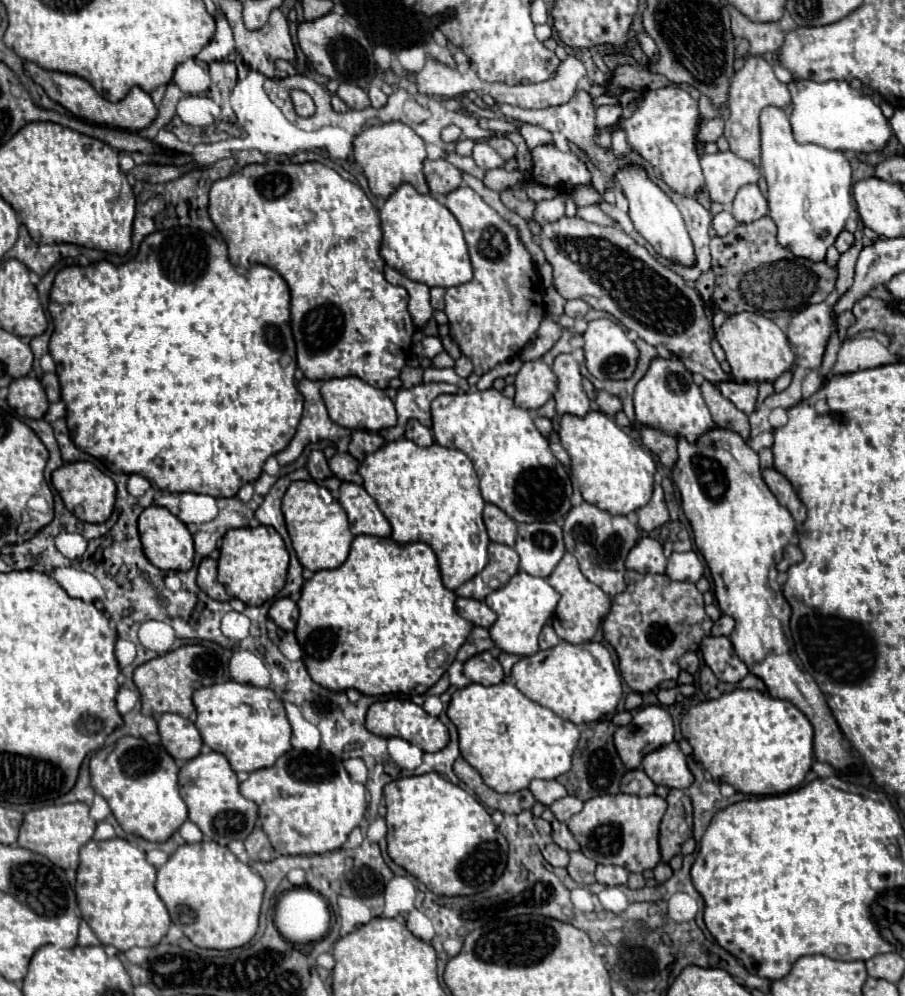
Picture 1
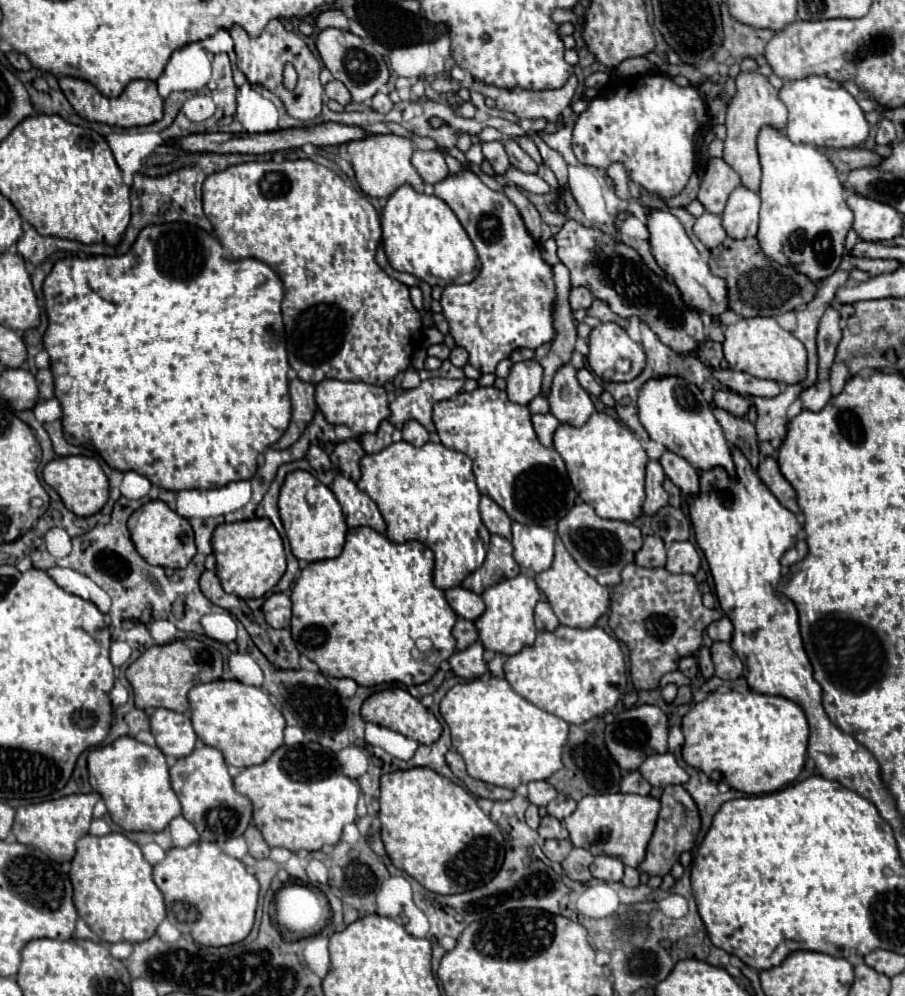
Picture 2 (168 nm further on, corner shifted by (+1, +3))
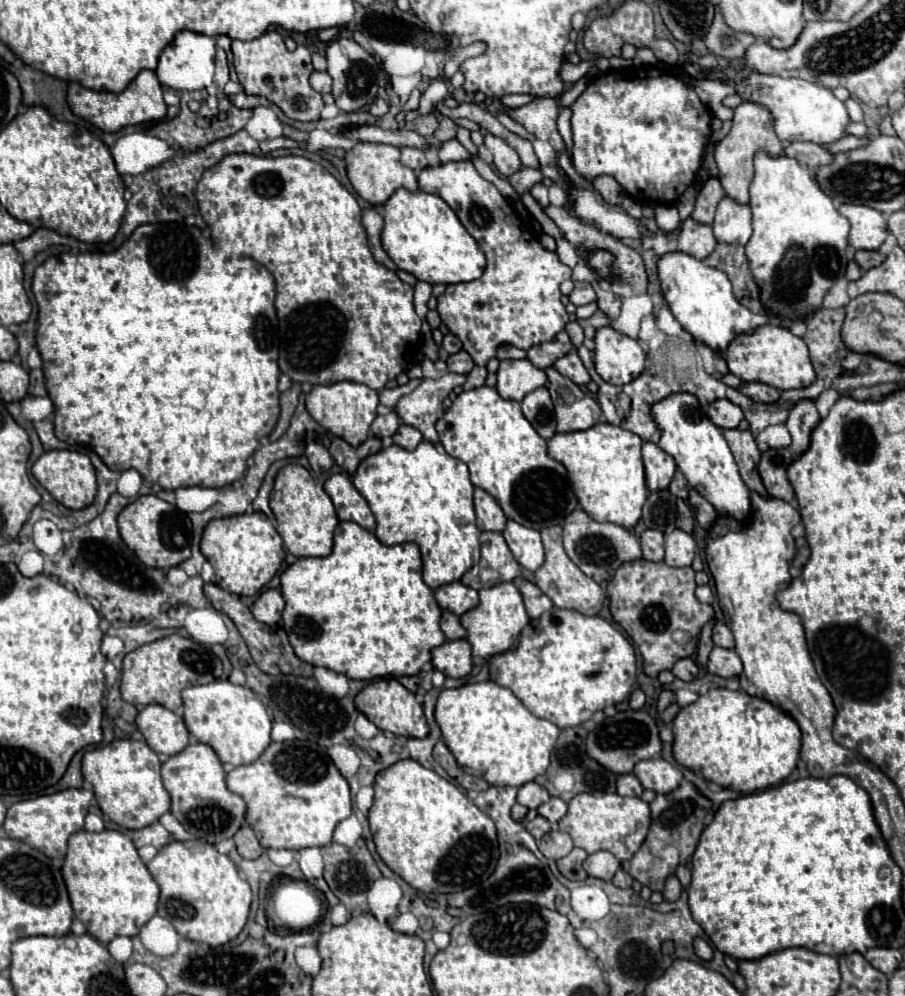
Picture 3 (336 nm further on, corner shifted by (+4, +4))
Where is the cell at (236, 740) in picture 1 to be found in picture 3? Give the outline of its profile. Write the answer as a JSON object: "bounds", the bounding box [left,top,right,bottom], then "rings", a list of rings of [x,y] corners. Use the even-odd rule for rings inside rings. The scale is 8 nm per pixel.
{"bounds":[182,680,272,766],"rings":[[[214,680],[204,686],[190,686],[182,690],[184,724],[188,732],[216,752],[220,762],[234,766],[252,764],[268,748],[272,722],[264,704],[246,686],[236,686],[228,680]]]}

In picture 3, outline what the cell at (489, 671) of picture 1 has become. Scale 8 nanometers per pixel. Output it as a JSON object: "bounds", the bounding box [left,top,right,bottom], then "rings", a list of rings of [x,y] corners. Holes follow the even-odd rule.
{"bounds":[432,640,472,678],"rings":[[[446,640],[432,650],[432,666],[450,678],[464,678],[472,670],[472,648],[466,640]]]}

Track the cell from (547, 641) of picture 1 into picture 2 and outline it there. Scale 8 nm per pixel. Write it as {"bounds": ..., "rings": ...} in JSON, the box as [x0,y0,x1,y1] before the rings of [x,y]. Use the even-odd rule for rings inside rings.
{"bounds":[535,601,559,631],"rings":[[[539,601],[539,605],[535,607],[535,625],[537,625],[539,631],[541,631],[541,629],[557,629],[559,621],[557,621],[557,617],[553,615],[549,603]]]}

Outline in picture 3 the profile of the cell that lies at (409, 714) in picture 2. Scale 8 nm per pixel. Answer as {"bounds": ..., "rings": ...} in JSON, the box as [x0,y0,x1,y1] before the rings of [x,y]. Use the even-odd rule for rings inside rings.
{"bounds":[356,678,428,738],"rings":[[[380,678],[368,684],[364,690],[360,690],[356,696],[356,708],[364,712],[368,720],[374,722],[382,732],[388,730],[394,736],[406,736],[406,738],[426,738],[428,736],[428,724],[426,724],[422,706],[416,702],[414,694],[406,690],[394,678]]]}

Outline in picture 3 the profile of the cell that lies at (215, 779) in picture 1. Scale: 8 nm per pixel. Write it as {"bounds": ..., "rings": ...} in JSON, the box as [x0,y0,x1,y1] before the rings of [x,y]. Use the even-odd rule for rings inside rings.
{"bounds":[158,742,246,844],"rings":[[[200,742],[186,746],[180,754],[170,756],[162,764],[162,780],[172,798],[170,812],[174,816],[166,812],[158,818],[158,822],[172,834],[174,840],[190,840],[194,836],[208,844],[218,844],[236,834],[236,830],[242,826],[246,804],[238,794],[226,788],[226,774],[230,774],[234,768],[236,766],[233,764],[220,762],[214,750]]]}

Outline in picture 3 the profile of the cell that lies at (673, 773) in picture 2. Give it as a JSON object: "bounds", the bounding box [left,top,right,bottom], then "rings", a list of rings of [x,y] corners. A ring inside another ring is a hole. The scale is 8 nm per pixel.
{"bounds":[634,756,682,792],"rings":[[[660,756],[650,760],[640,760],[634,766],[634,776],[638,776],[640,784],[646,790],[658,792],[672,792],[682,782],[682,772],[672,766],[670,762],[662,760]]]}

